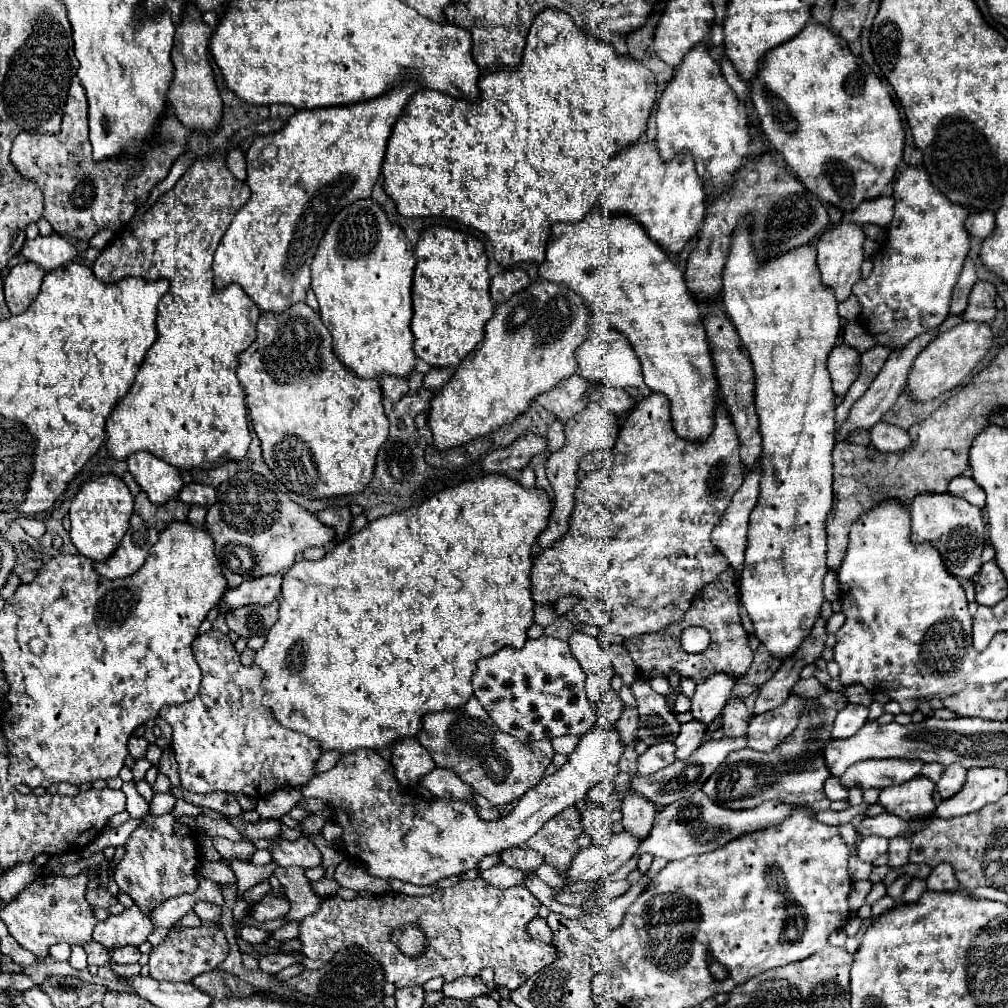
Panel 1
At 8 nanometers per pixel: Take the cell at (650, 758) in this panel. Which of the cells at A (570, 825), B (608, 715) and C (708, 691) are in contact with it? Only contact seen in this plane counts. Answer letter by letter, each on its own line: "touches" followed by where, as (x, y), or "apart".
A: apart
B: apart
C: apart

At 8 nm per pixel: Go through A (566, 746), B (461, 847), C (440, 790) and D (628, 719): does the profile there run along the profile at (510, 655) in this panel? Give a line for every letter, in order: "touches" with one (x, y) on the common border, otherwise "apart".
A: touches (566, 734)
B: touches (588, 731)
C: apart
D: apart

